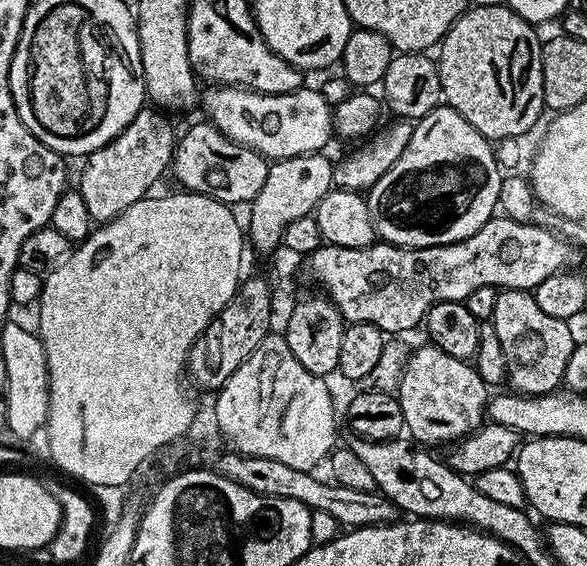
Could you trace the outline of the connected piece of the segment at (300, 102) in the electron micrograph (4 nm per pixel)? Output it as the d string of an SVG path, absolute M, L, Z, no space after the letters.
M300 86L295 92L287 92L284 96L256 95L255 108L245 114L247 123L246 145L255 149L268 161L284 160L294 156L302 156L304 152L323 152L326 144L333 140L335 118L333 104L325 95L310 92L307 86Z

